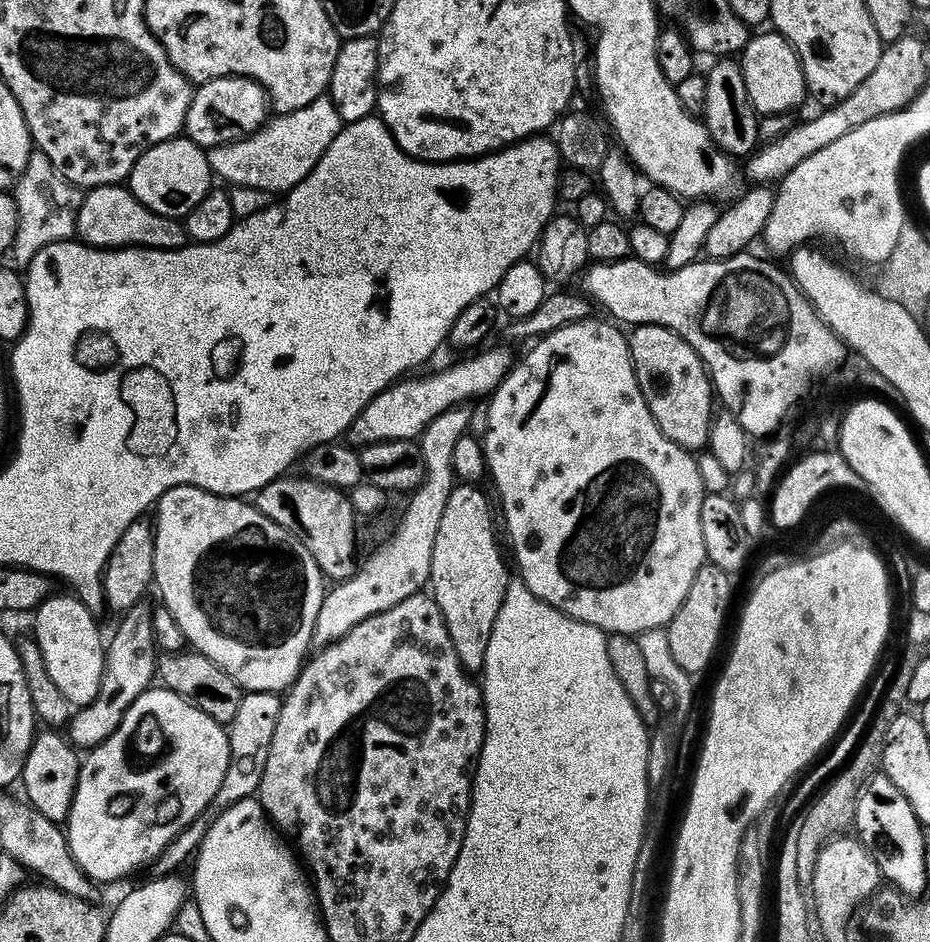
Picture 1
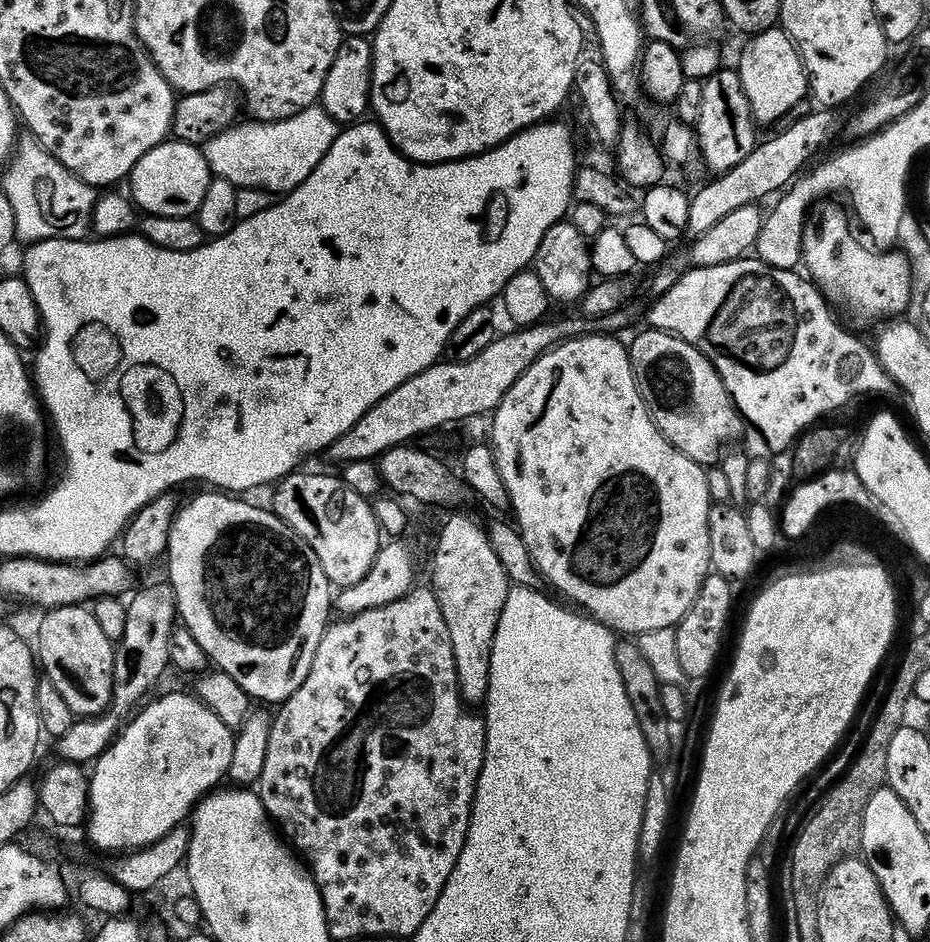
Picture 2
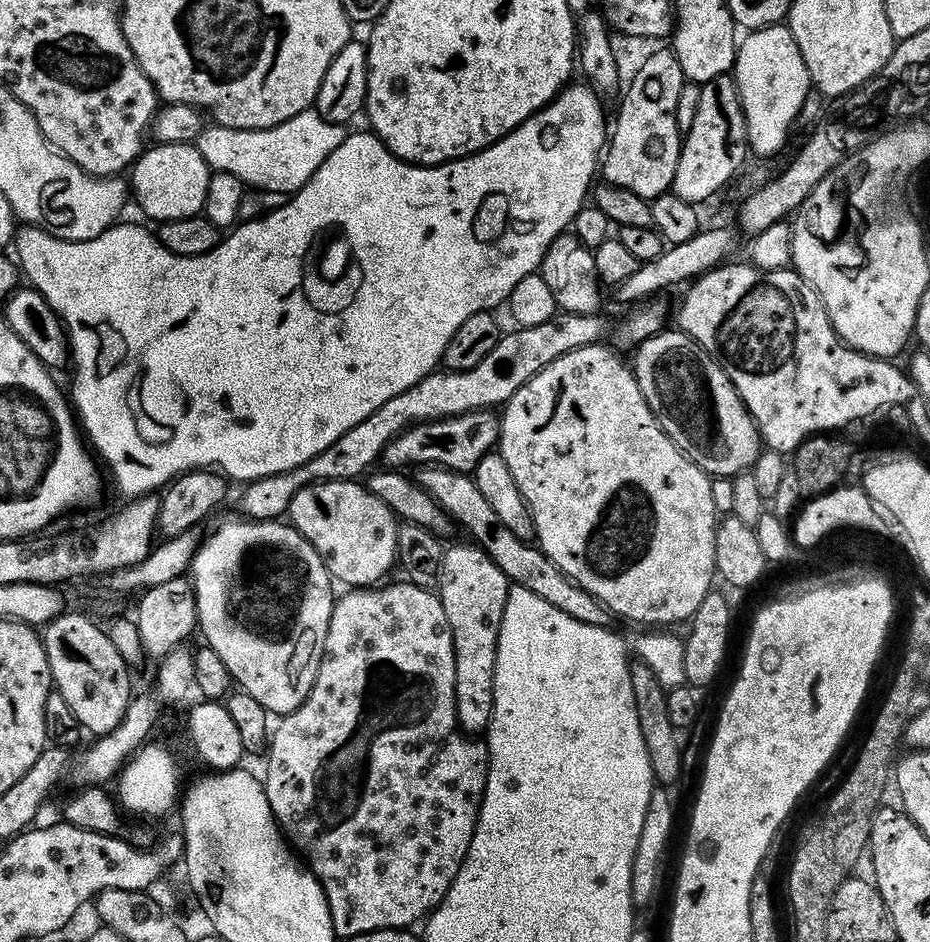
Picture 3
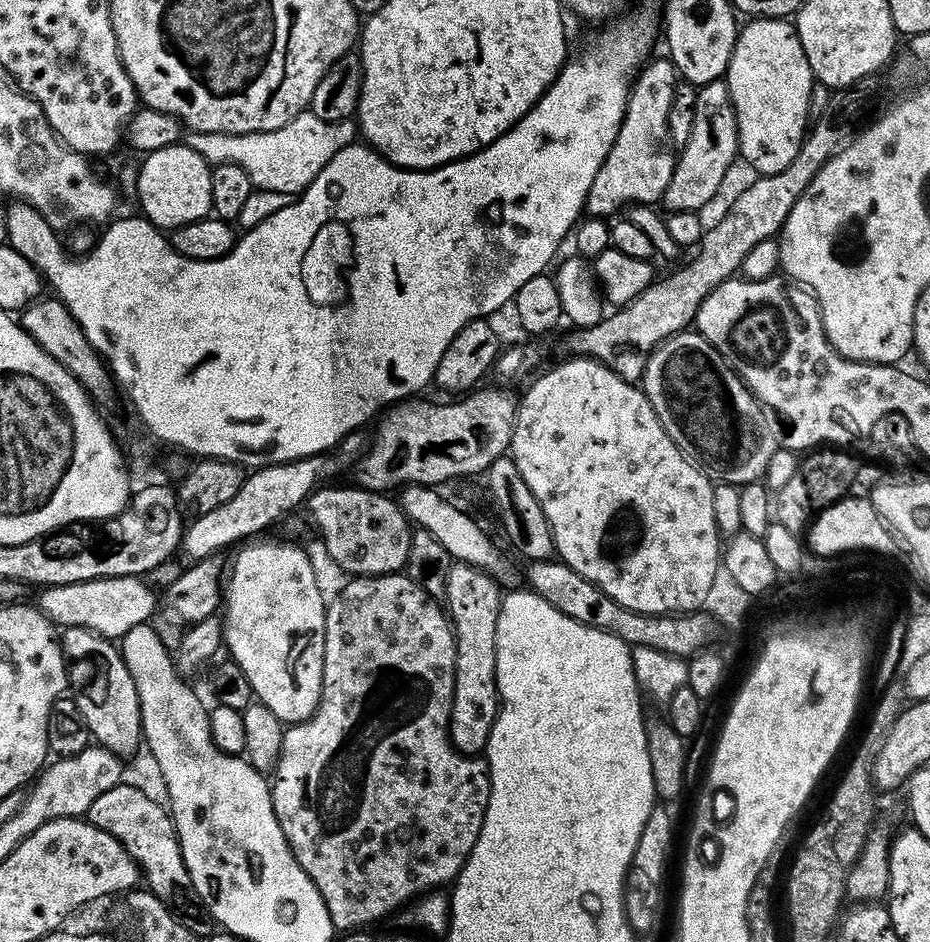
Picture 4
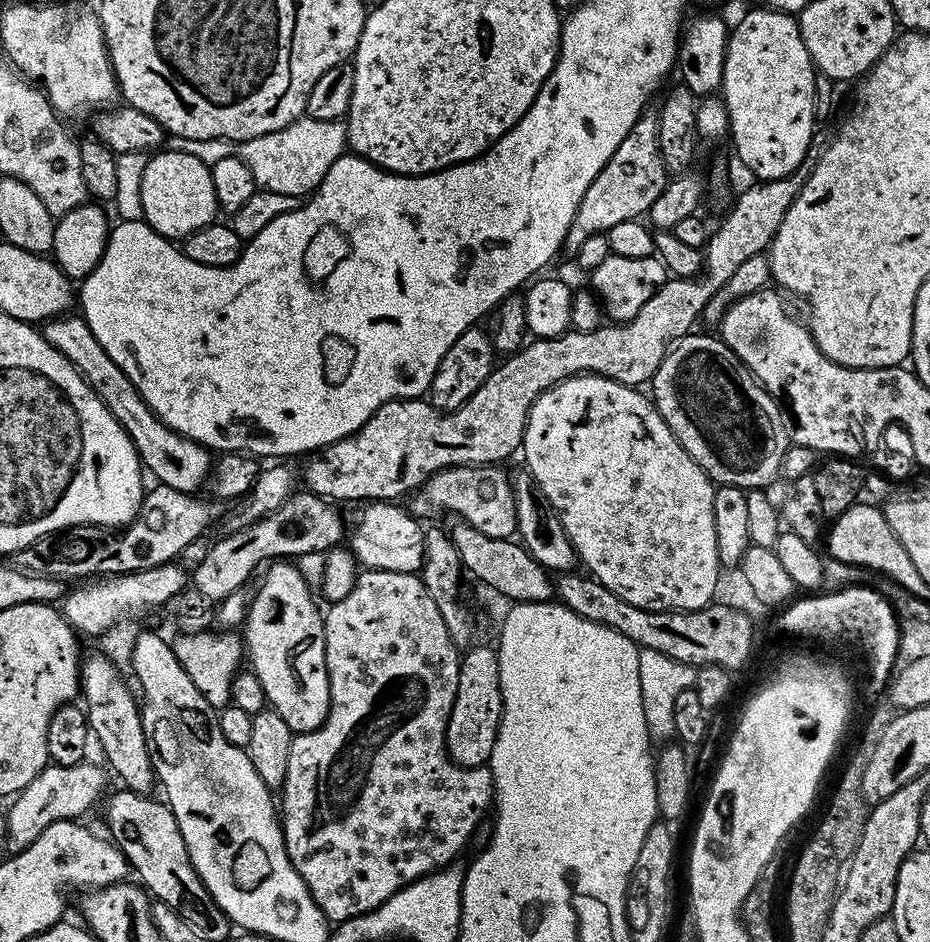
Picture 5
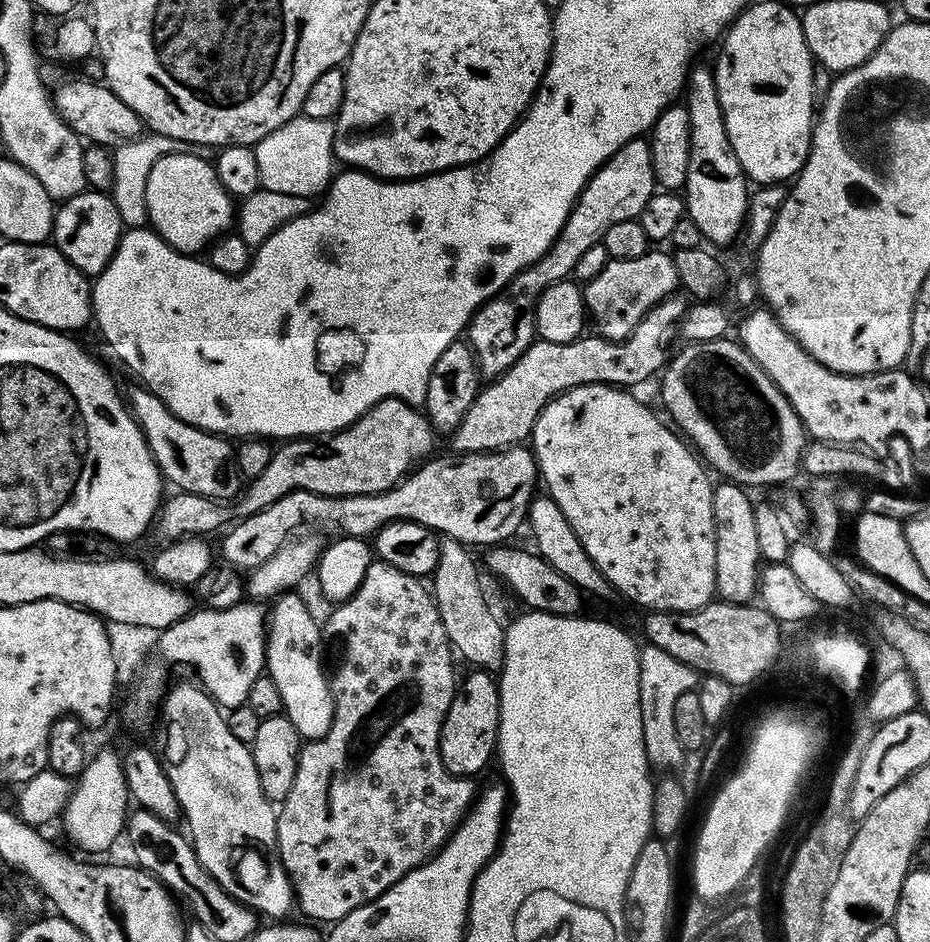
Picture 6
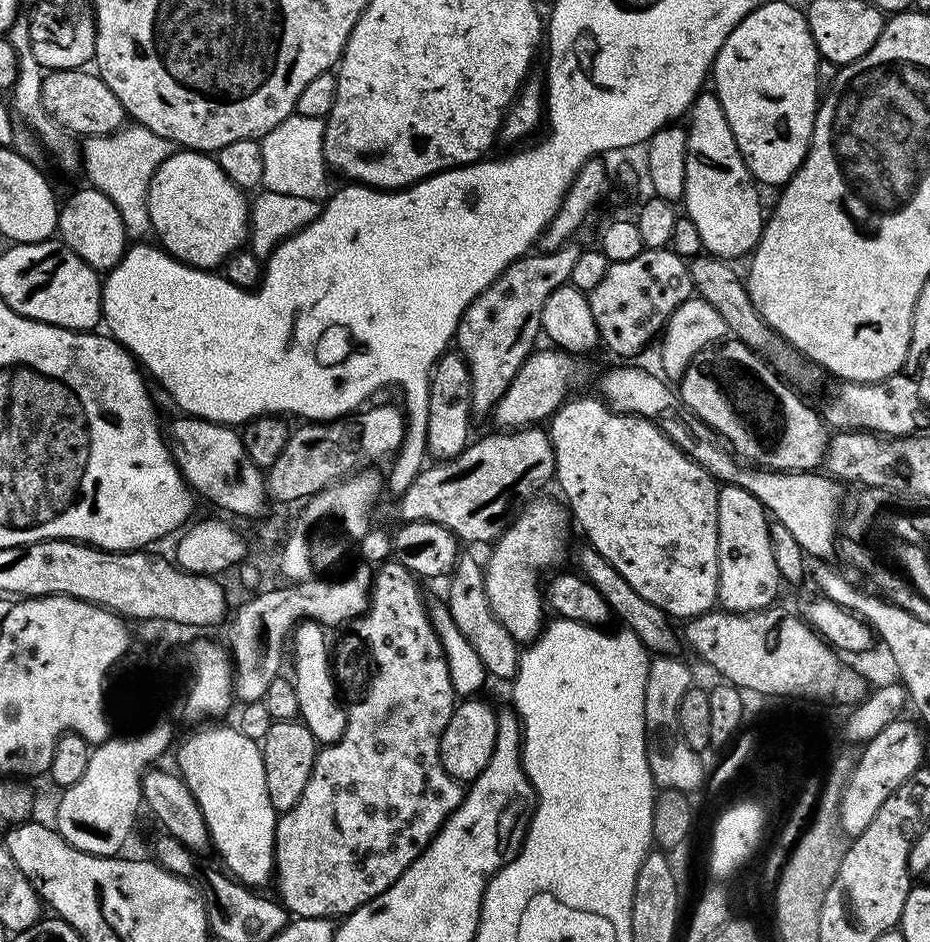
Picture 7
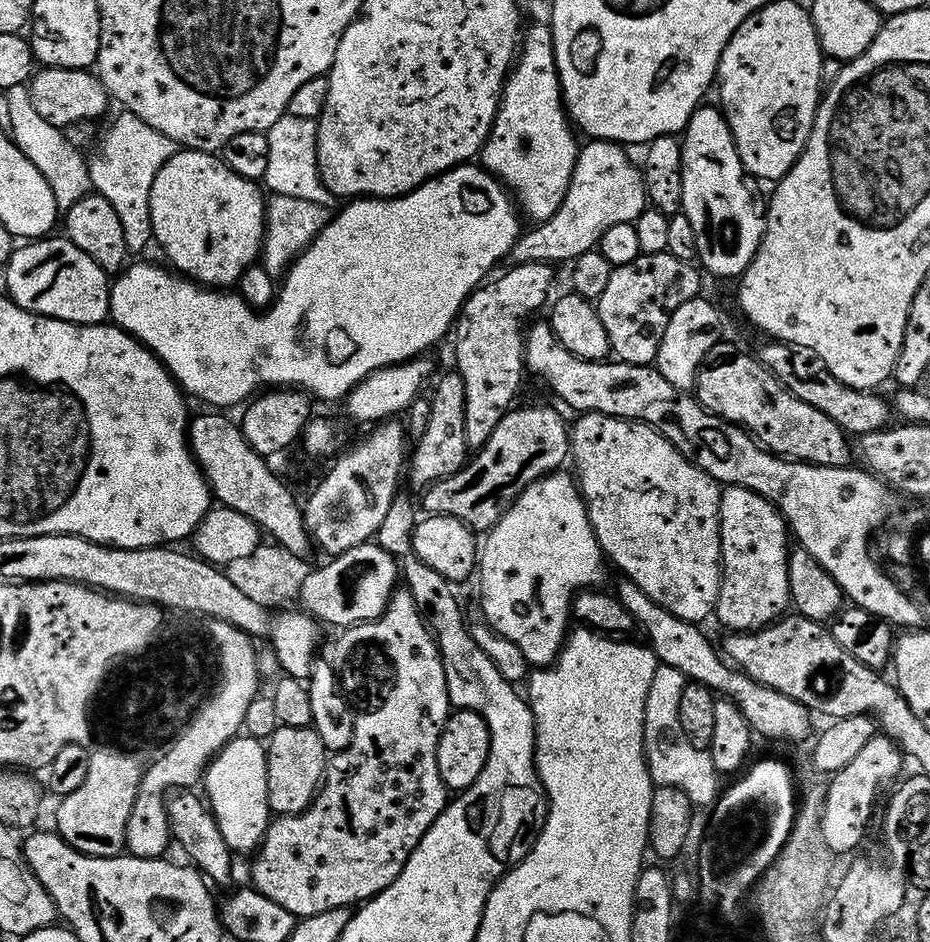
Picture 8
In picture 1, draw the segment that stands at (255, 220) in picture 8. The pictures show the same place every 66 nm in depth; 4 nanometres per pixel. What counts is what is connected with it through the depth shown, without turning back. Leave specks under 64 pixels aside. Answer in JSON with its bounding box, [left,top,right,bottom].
[126,138,214,218]

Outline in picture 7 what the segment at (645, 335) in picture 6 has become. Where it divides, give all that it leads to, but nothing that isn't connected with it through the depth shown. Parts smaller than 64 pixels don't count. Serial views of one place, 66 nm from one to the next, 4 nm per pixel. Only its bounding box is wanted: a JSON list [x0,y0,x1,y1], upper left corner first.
[494,351,580,430]

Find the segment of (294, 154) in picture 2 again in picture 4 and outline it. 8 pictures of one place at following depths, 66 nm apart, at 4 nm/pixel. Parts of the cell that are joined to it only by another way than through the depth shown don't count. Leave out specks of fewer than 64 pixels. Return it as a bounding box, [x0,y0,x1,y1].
[186,110,358,194]

